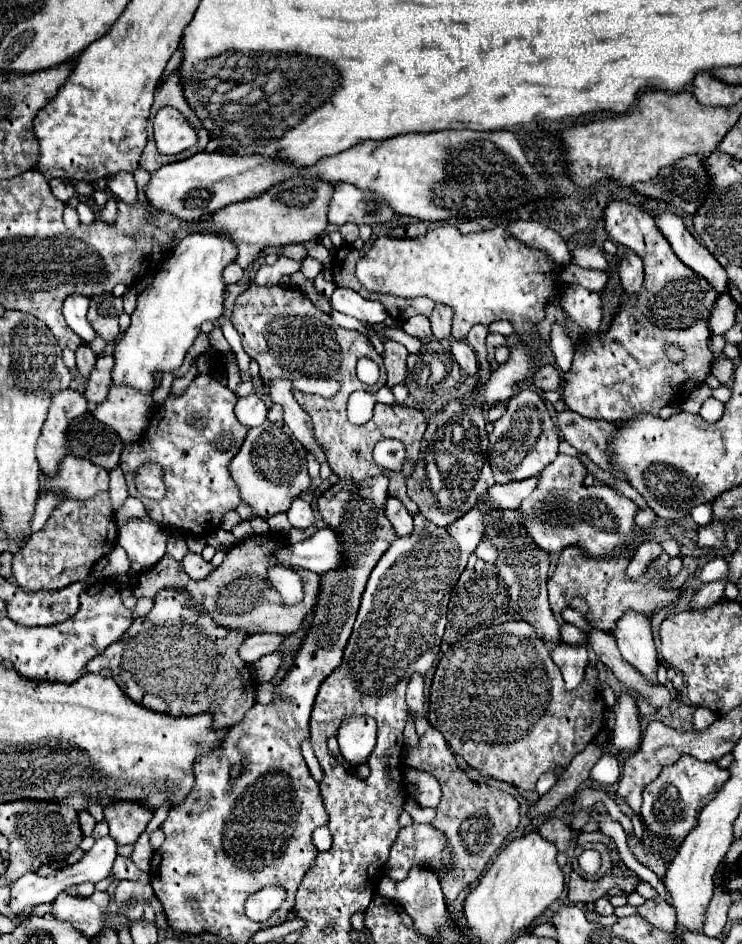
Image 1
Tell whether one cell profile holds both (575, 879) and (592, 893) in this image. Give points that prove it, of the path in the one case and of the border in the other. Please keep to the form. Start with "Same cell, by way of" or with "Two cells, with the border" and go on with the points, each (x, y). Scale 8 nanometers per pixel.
Same cell, by way of (580, 892)

